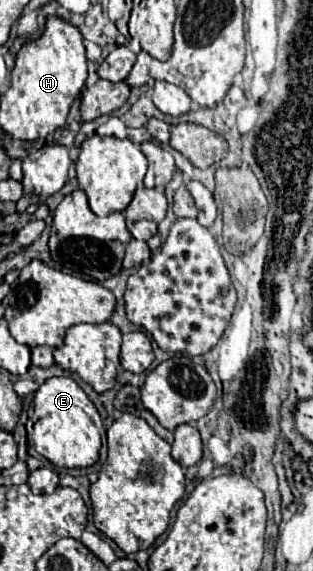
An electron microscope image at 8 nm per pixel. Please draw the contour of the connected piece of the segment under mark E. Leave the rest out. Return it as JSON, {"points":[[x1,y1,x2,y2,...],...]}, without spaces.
{"points":[[68,376,46,380,33,399,33,416,25,424,28,440,46,460,60,468,88,468,99,461,100,431,105,431,96,406]]}

